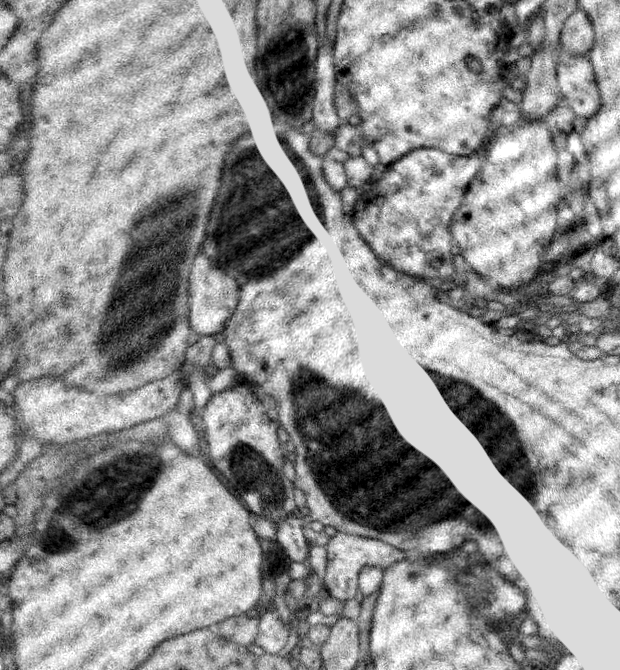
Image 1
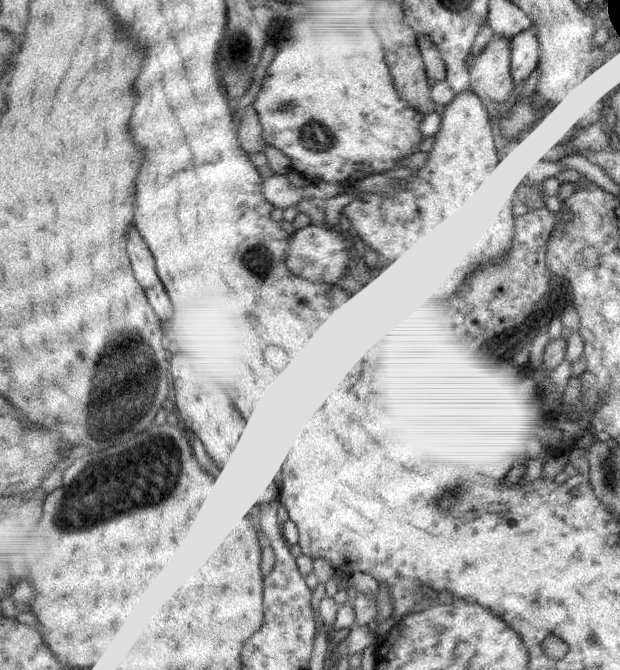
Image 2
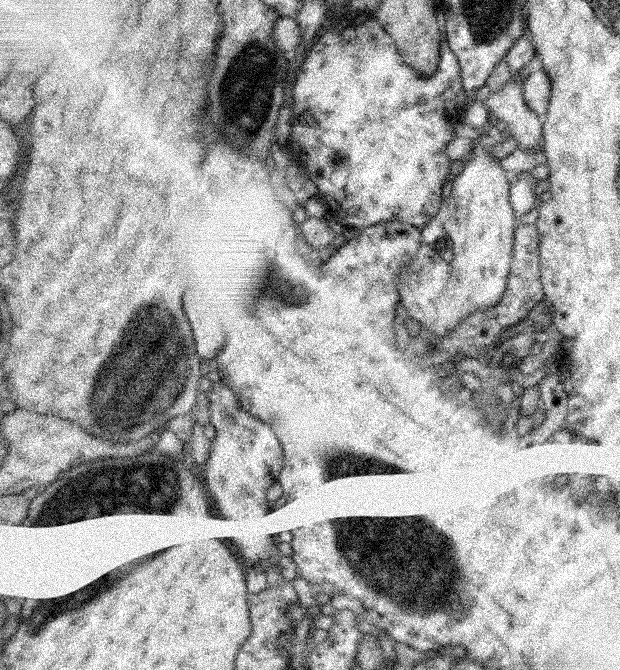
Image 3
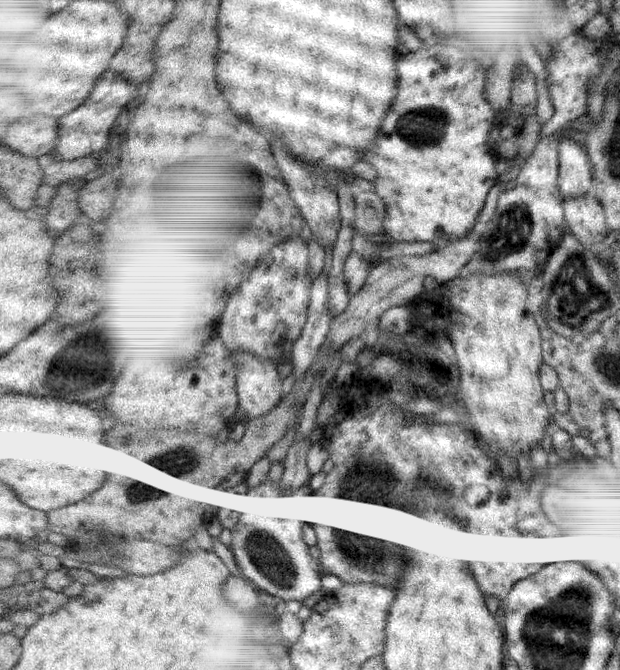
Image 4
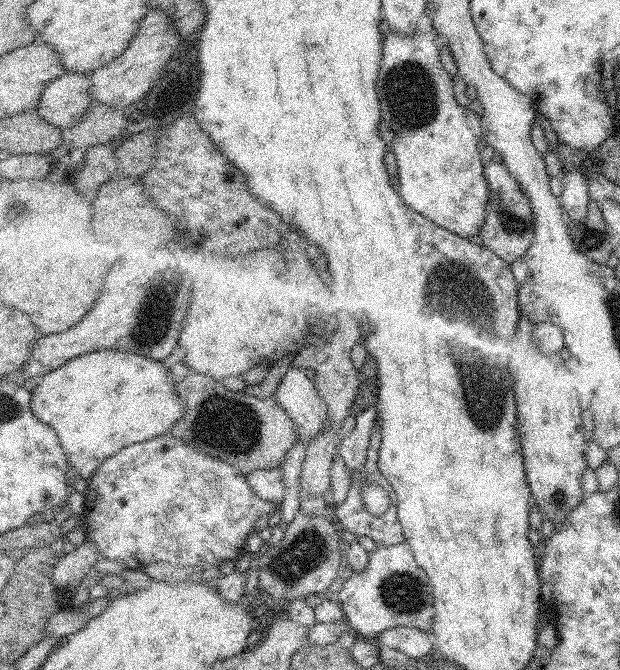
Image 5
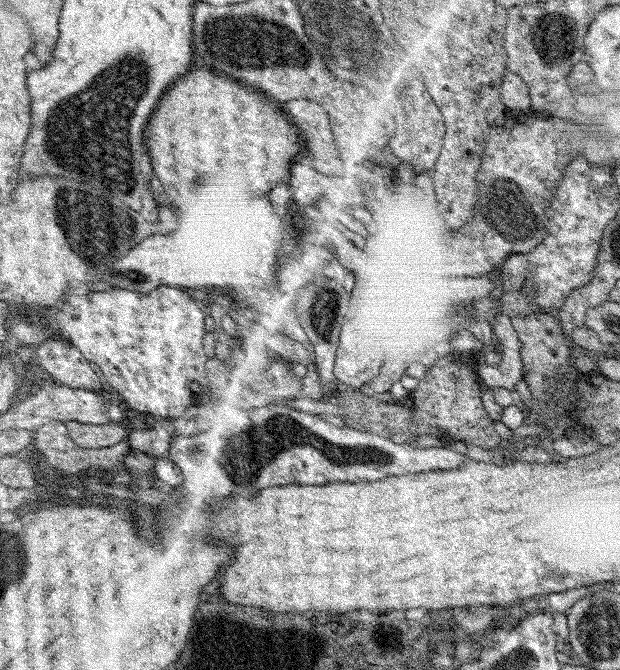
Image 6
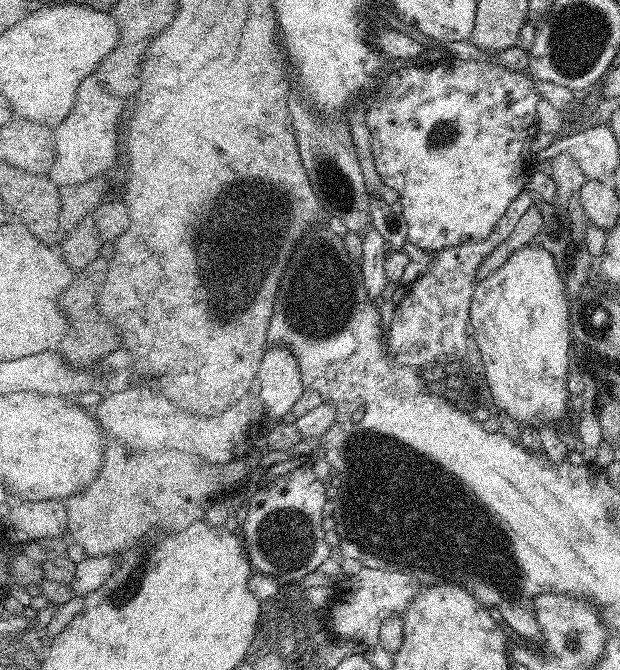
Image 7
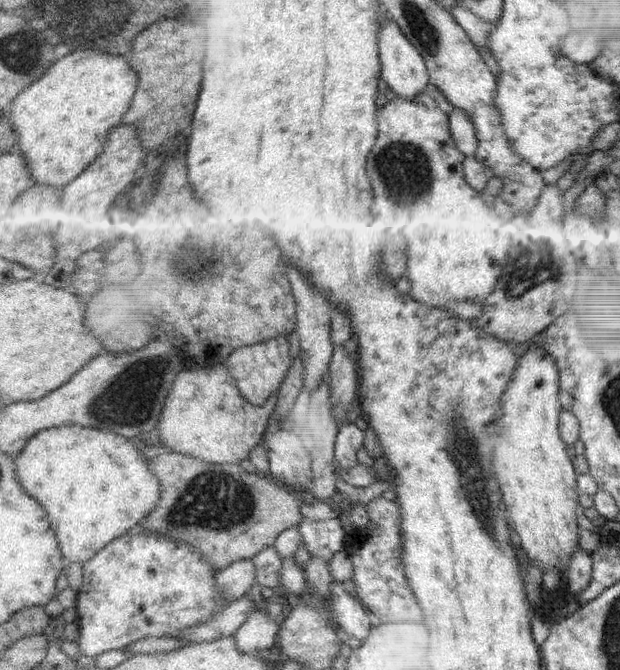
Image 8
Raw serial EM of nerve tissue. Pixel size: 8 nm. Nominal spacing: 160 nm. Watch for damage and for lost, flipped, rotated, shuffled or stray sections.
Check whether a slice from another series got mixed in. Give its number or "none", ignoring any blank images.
6

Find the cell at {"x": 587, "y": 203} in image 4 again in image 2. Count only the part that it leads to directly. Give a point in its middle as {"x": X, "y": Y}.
{"x": 492, "y": 77}

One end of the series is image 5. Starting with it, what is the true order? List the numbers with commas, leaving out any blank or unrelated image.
5, 8, 4, 7, 1, 3, 2

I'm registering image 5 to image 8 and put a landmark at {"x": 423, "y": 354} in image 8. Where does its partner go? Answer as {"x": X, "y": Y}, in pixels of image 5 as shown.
{"x": 413, "y": 259}

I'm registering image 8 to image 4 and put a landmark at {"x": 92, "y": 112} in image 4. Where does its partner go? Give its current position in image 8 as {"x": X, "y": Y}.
{"x": 67, "y": 192}

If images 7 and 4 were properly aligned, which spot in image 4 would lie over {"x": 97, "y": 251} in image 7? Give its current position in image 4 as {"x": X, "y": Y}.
{"x": 51, "y": 227}

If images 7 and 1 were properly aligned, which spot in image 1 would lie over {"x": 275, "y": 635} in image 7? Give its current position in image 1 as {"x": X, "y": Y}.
{"x": 277, "y": 590}

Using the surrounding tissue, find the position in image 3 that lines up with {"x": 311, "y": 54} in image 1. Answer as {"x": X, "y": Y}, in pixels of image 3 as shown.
{"x": 275, "y": 116}

